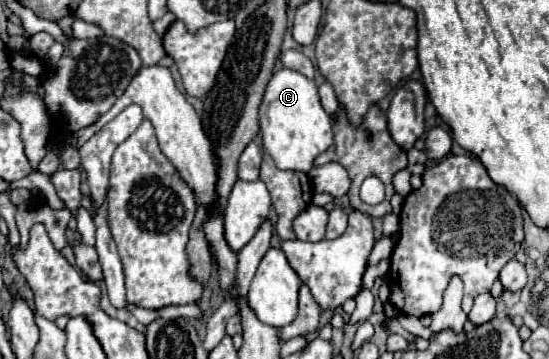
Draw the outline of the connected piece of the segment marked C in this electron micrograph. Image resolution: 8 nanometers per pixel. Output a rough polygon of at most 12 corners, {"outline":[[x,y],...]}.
{"outline":[[272,75],[260,133],[278,169],[304,171],[332,145],[312,79]]}

